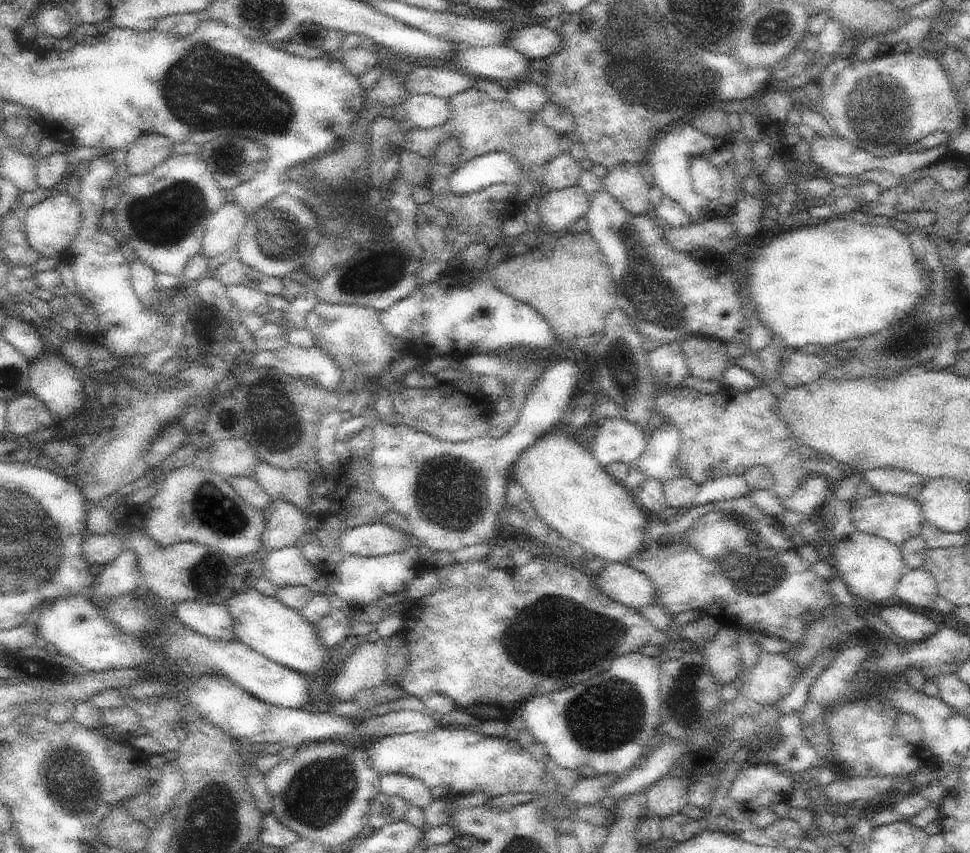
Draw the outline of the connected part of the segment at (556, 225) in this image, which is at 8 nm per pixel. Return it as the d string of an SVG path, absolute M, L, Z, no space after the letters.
M579 184L539 195L542 226L549 233L566 233L574 222L588 214L591 199Z

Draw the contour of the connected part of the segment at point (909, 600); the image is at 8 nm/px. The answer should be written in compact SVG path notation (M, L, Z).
M912 569L902 576L895 595L900 598L900 601L912 607L928 609L935 604L939 589L936 580L928 570Z

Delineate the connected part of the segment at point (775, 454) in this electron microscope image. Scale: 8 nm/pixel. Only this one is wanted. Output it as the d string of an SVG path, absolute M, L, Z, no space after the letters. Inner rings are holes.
M762 384L748 394L724 387L709 394L690 388L662 391L655 412L676 423L682 435L675 466L696 484L704 485L727 475L744 476L746 471L761 465L772 472L776 497L783 502L791 497L803 485L800 476L806 473L806 460L800 454L798 440L777 414L778 398L764 388Z

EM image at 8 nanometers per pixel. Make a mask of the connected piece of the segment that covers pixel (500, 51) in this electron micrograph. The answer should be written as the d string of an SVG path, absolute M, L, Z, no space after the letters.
M458 44L455 57L449 62L458 71L480 80L500 82L500 80L522 80L528 76L532 62L520 52L506 45L463 46Z

